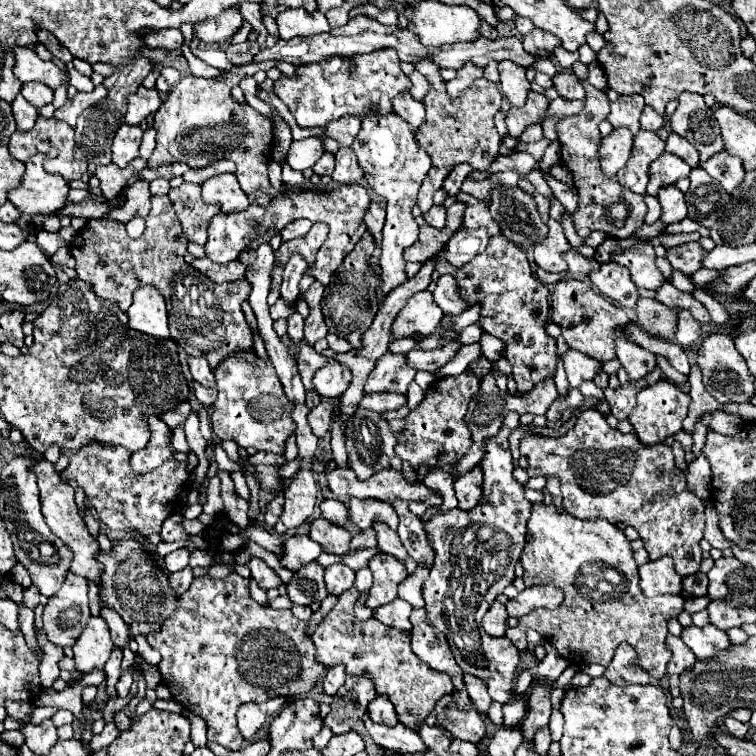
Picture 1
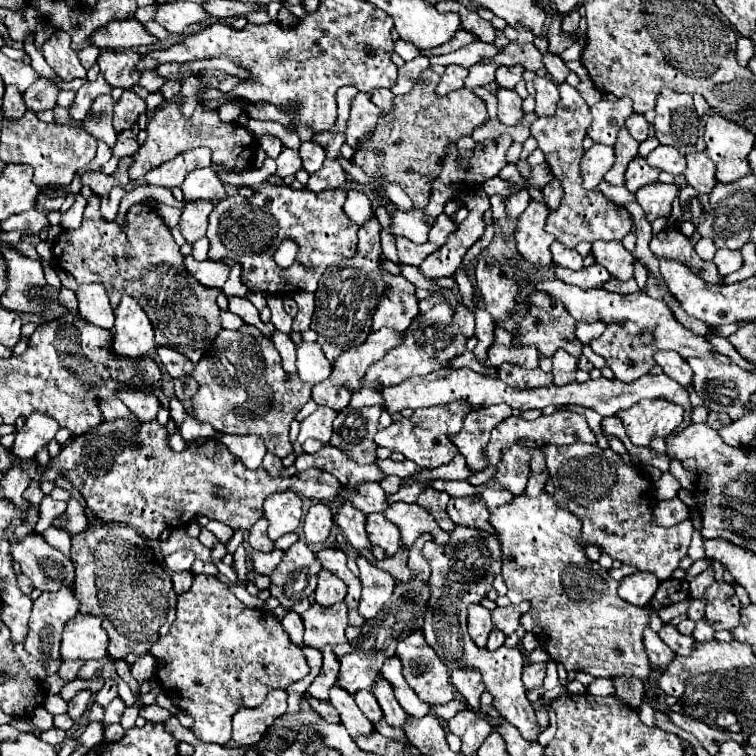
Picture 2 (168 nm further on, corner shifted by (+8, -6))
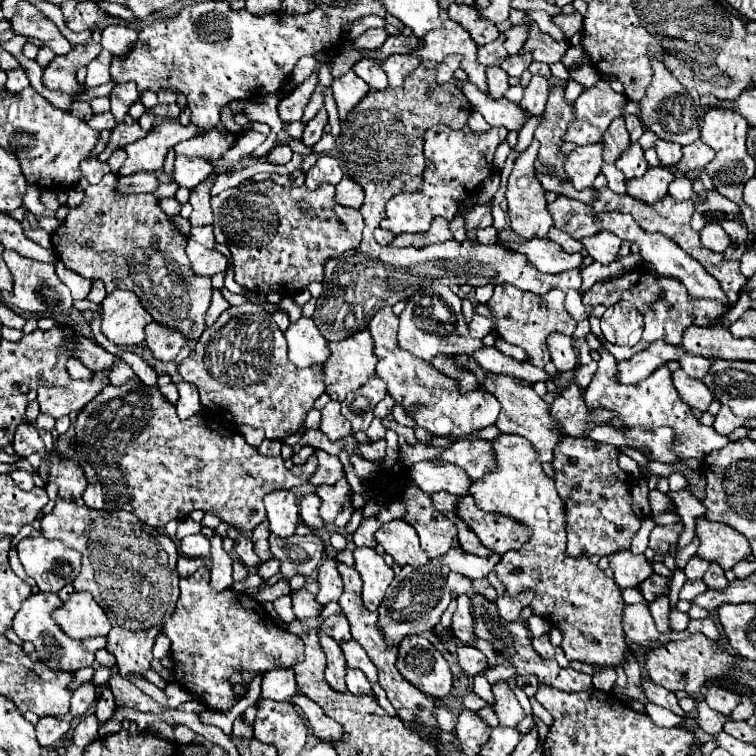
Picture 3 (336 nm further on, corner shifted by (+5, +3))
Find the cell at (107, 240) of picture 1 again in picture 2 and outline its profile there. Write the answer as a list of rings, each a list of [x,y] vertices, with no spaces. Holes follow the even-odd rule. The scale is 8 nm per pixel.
[[[92,194],[84,210],[82,226],[78,230],[62,230],[54,240],[52,254],[56,254],[58,266],[72,274],[76,282],[100,282],[108,292],[112,308],[118,306],[124,294],[136,298],[154,326],[156,344],[168,346],[198,362],[198,358],[204,356],[208,338],[214,338],[222,328],[220,308],[216,304],[220,290],[200,286],[200,282],[184,270],[184,256],[168,226],[154,210],[150,204],[132,204],[126,212],[124,226],[118,226],[102,218],[100,196]]]

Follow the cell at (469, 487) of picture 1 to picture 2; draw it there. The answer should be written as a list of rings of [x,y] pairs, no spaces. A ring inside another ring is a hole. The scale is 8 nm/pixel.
[[[474,496],[450,498],[446,512],[456,526],[492,530],[492,526],[488,524],[488,508],[482,502],[476,502]]]

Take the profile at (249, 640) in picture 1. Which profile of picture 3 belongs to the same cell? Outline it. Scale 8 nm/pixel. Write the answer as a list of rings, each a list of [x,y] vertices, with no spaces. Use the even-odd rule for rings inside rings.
[[[201,567],[197,569],[191,577],[181,579],[181,597],[177,601],[177,607],[163,627],[163,635],[171,639],[171,661],[173,661],[173,681],[183,687],[187,693],[193,697],[201,699],[207,703],[211,711],[229,711],[241,697],[235,693],[235,685],[229,683],[229,677],[235,673],[243,675],[243,687],[249,691],[251,681],[257,675],[263,675],[271,669],[291,669],[299,661],[303,661],[303,641],[289,633],[287,629],[277,627],[271,617],[265,613],[263,605],[255,601],[251,595],[235,591],[235,589],[225,589],[225,591],[215,591],[209,585],[209,569]]]

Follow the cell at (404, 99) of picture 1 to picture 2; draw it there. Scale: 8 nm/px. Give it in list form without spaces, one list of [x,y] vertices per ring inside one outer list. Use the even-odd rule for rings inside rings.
[[[380,88],[380,90],[372,90],[370,100],[380,108],[380,110],[390,110],[392,108],[392,98],[394,94],[388,88]]]

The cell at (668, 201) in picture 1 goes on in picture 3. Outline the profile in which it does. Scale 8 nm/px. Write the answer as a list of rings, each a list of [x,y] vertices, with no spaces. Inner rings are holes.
[[[651,167],[643,177],[627,181],[627,193],[653,205],[667,195],[671,181],[675,181],[675,175],[667,167]]]

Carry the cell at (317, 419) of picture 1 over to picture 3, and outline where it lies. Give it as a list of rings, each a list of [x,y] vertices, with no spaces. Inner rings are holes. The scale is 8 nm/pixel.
[[[329,401],[323,411],[321,411],[321,427],[319,427],[331,441],[337,441],[345,435],[351,433],[351,425],[349,421],[343,419],[341,411],[339,411],[339,403]]]

